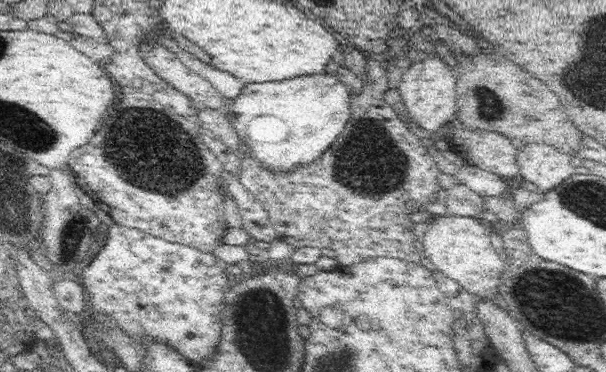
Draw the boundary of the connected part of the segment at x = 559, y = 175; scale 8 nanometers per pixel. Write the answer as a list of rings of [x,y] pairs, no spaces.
[[[542,144],[527,145],[517,155],[519,174],[528,183],[534,183],[543,196],[576,174],[570,158]]]

